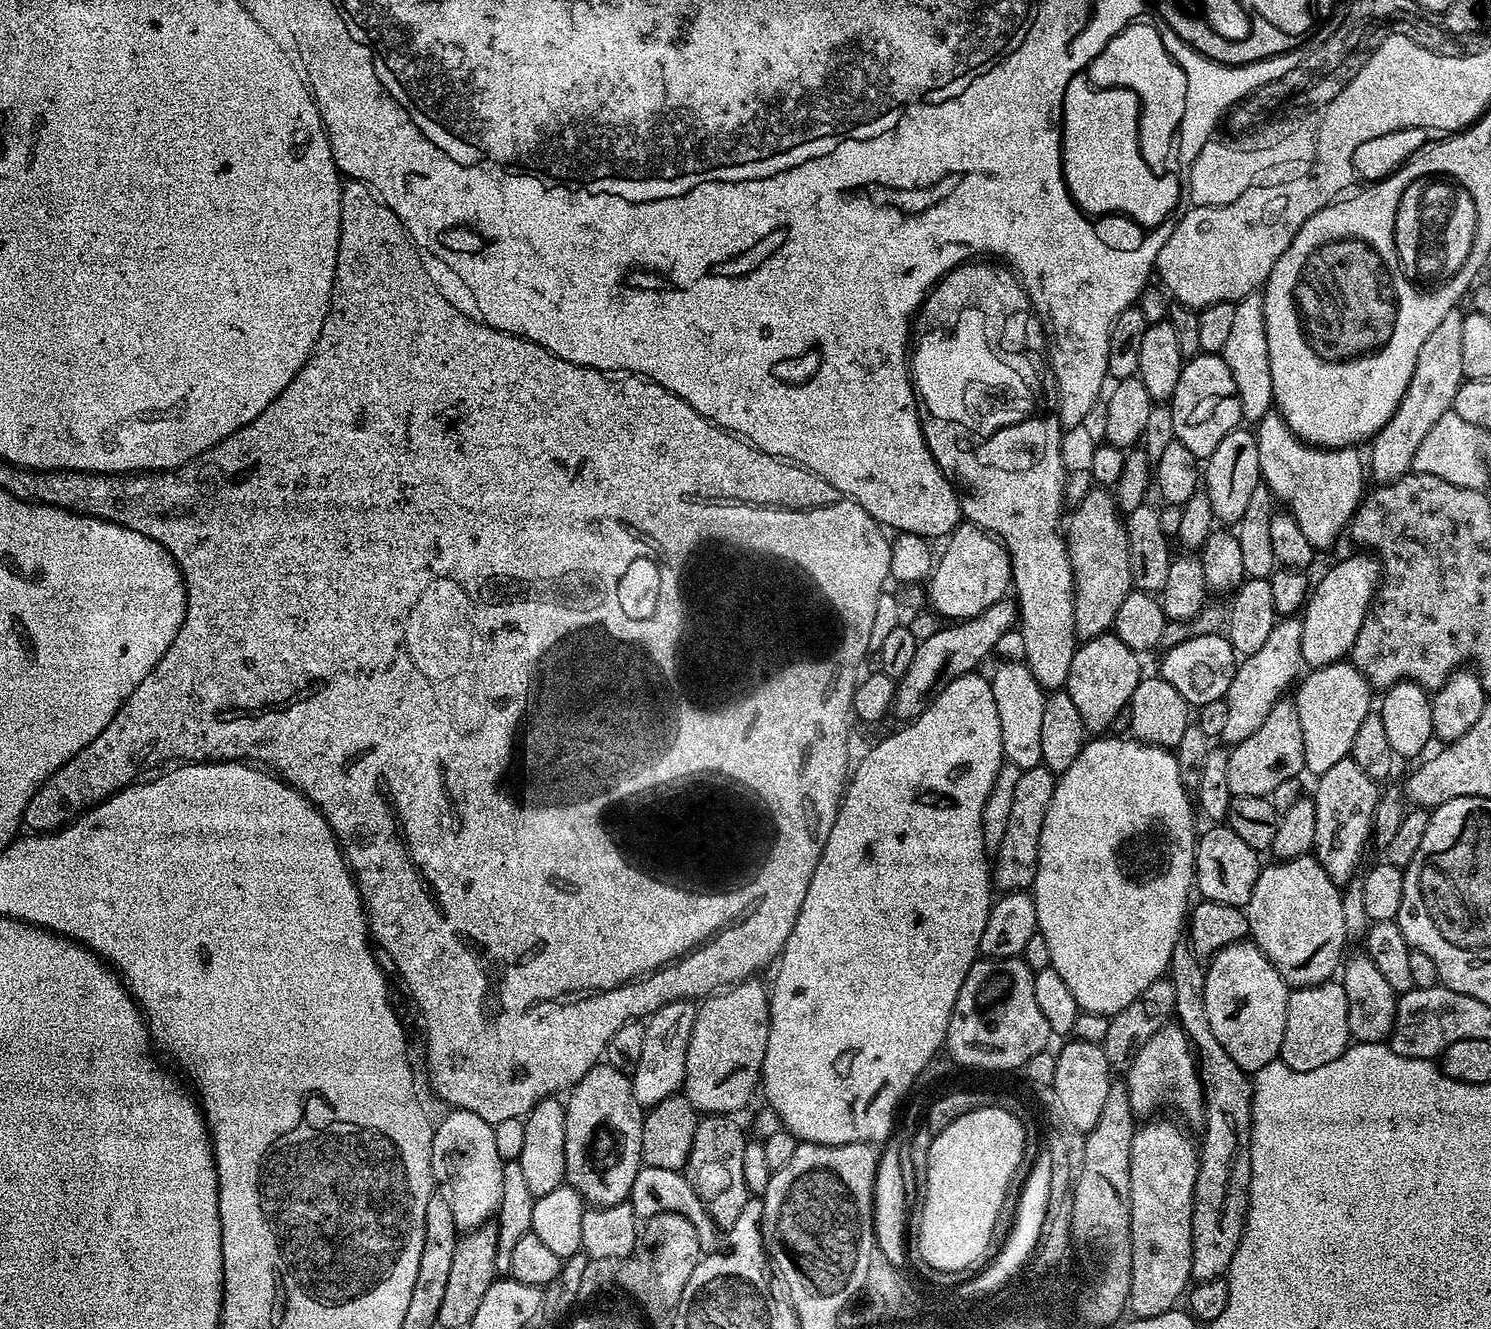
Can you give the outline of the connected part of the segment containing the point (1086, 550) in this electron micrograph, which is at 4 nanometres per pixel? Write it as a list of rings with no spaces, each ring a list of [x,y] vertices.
[[[1093,486],[1088,489],[1088,493],[1075,505],[1072,517],[1066,520],[1066,539],[1068,541],[1068,557],[1070,558],[1070,566],[1072,567],[1072,588],[1074,589],[1074,626],[1076,627],[1075,635],[1081,641],[1093,640],[1096,636],[1103,636],[1115,625],[1118,609],[1122,606],[1122,602],[1126,602],[1129,592],[1133,591],[1132,575],[1130,574],[1130,558],[1128,557],[1128,529],[1125,521],[1122,519],[1121,513],[1116,506],[1116,497],[1109,489],[1099,486]]]

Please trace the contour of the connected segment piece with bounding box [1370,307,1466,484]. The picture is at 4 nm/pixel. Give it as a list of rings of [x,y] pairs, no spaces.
[[[1455,307],[1450,310],[1450,314],[1440,317],[1438,326],[1430,333],[1430,338],[1422,342],[1410,386],[1406,388],[1402,402],[1370,441],[1370,476],[1380,484],[1388,484],[1399,476],[1408,475],[1414,452],[1418,450],[1422,438],[1426,438],[1430,426],[1434,426],[1434,422],[1438,422],[1442,414],[1450,411],[1454,394],[1458,394],[1458,386],[1466,379],[1462,370],[1462,326],[1465,313],[1460,311],[1459,307]]]

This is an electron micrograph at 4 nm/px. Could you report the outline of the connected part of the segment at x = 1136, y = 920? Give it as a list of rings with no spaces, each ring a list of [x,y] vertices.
[[[1107,736],[1089,739],[1078,758],[1074,758],[1074,766],[1059,773],[1054,798],[1050,798],[1050,810],[1046,810],[1046,822],[1042,822],[1038,866],[1030,895],[1036,904],[1036,927],[1042,938],[1046,938],[1046,946],[1050,946],[1050,967],[1058,972],[1068,991],[1073,994],[1079,1011],[1111,1018],[1117,1012],[1126,1010],[1126,1006],[1130,1006],[1130,1002],[1134,1002],[1134,998],[1138,998],[1146,986],[1161,979],[1169,971],[1172,951],[1186,928],[1186,917],[1190,912],[1188,895],[1194,892],[1198,816],[1194,811],[1193,797],[1182,782],[1176,757],[1169,749],[1155,748],[1152,744],[1142,744],[1131,738],[1119,740],[1116,736]]]

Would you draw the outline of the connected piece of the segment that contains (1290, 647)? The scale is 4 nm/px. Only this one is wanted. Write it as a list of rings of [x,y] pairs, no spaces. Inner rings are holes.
[[[1299,615],[1277,619],[1274,630],[1270,630],[1264,645],[1255,654],[1243,657],[1236,665],[1236,673],[1225,699],[1226,726],[1219,739],[1225,745],[1235,746],[1250,738],[1250,734],[1254,734],[1254,730],[1258,730],[1258,726],[1266,722],[1266,714],[1270,714],[1276,703],[1285,699],[1287,692],[1284,691],[1288,684],[1297,683],[1301,675],[1300,668],[1302,669],[1302,619]]]

